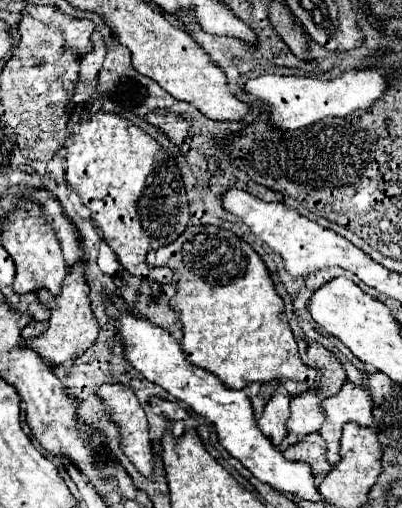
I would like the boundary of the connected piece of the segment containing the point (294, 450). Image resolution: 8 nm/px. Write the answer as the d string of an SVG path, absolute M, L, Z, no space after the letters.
M309 433L305 435L301 441L297 441L295 445L289 445L283 455L287 459L295 459L295 461L305 461L313 467L313 477L315 483L319 485L325 475L333 469L325 457L325 439L319 433Z

